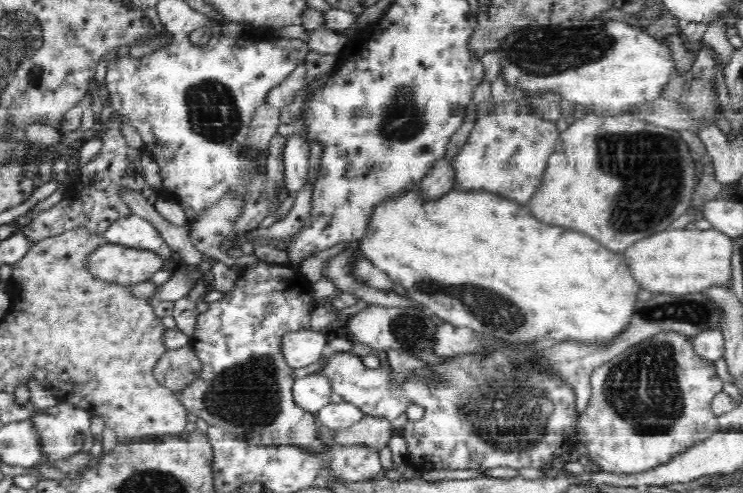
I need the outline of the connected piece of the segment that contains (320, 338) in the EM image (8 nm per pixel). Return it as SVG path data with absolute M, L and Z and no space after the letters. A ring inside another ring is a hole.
M300 330L286 334L282 351L293 367L310 366L329 354L328 343L328 334L322 330Z

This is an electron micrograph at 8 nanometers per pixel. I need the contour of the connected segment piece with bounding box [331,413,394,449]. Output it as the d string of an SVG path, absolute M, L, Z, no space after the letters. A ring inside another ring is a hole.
M363 413L363 417L348 428L332 429L332 439L338 443L353 443L366 441L378 449L386 446L394 432L394 425L386 415L370 415Z

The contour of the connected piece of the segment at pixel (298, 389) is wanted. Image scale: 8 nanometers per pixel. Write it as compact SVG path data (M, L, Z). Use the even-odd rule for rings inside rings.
M312 372L298 378L293 385L293 397L298 405L310 411L317 412L321 406L328 404L334 393L333 379L324 372Z

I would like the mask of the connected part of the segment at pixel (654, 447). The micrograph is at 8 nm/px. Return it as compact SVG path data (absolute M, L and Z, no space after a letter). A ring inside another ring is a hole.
M678 329L661 330L649 336L649 338L637 342L630 349L624 350L624 352L611 358L608 362L602 363L602 366L595 368L591 382L592 394L588 399L587 405L580 411L577 431L579 442L586 446L589 458L594 460L600 469L622 472L649 469L650 467L670 460L673 456L694 446L694 444L706 438L710 433L719 429L718 415L714 414L711 407L713 398L716 394L722 392L723 385L720 376L718 376L718 372L716 372L716 361L700 355L696 350L693 339L688 338L688 335L684 331L678 331Z

